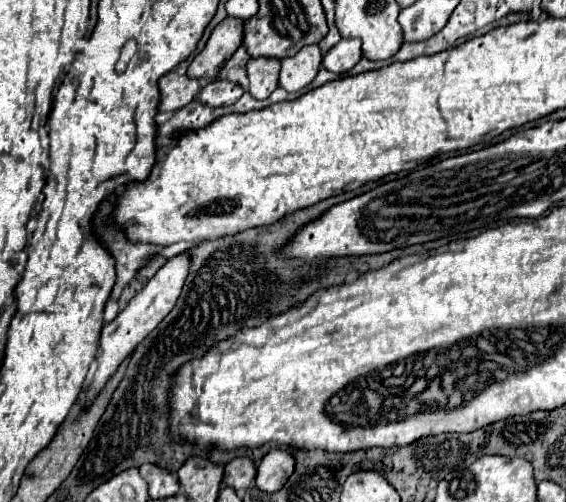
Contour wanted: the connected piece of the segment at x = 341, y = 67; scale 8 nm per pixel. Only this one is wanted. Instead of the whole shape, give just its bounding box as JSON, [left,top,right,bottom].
[323,40,361,74]

